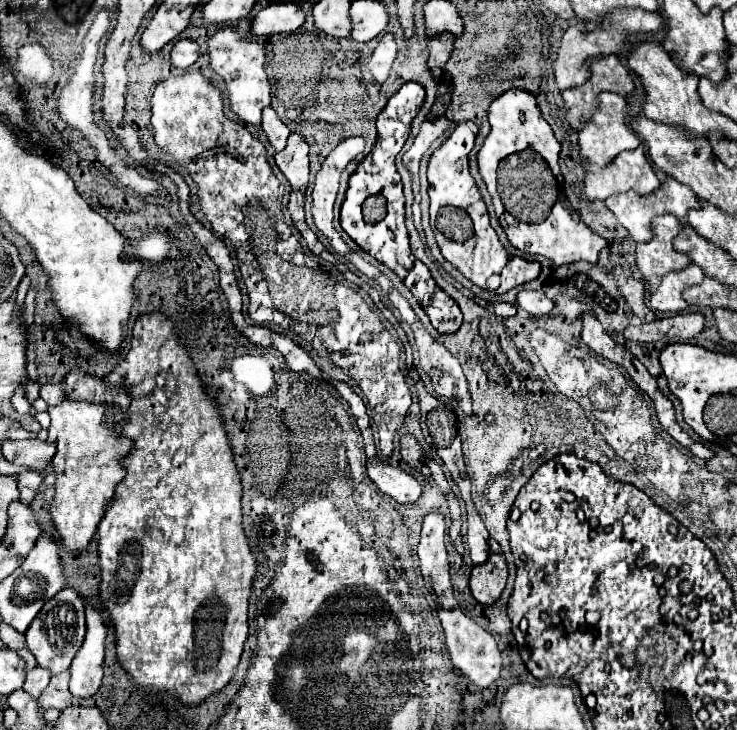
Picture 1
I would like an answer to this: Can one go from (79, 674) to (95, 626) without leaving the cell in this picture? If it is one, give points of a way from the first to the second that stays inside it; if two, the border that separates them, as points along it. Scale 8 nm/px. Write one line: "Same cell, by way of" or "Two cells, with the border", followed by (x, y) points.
Same cell, by way of (90, 650)

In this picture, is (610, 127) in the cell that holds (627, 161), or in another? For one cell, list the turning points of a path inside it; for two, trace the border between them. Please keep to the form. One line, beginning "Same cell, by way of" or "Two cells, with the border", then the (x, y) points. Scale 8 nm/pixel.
Two cells, with the border (584, 171), (600, 171), (606, 169), (616, 159), (616, 156), (618, 156), (618, 154), (621, 154), (623, 151), (636, 149), (639, 145), (642, 144)

